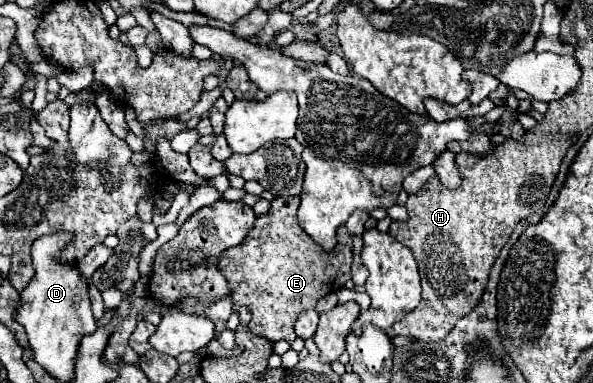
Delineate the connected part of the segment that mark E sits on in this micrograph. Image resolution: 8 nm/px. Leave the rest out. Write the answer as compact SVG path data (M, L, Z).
M275 196L269 212L257 216L245 240L219 256L219 270L229 282L233 306L247 306L251 310L249 330L271 342L285 340L291 344L297 338L293 324L299 312L351 280L353 256L347 228L339 228L337 246L331 252L325 252L305 234L305 230L301 230L297 208L299 196Z

